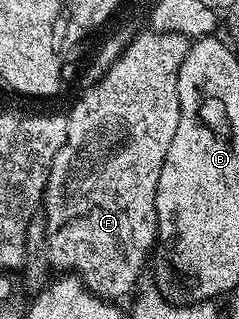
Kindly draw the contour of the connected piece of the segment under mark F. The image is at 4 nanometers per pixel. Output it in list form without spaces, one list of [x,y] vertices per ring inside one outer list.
[[[145,30],[136,36],[132,44],[122,53],[105,76],[92,88],[83,92],[80,100],[72,107],[72,112],[67,112],[68,136],[58,149],[48,174],[48,184],[44,190],[42,214],[46,220],[46,245],[48,246],[48,265],[53,272],[71,273],[80,279],[99,299],[120,301],[123,295],[131,296],[141,282],[140,270],[145,270],[156,241],[156,194],[158,193],[158,173],[162,173],[162,161],[166,157],[166,149],[170,149],[170,141],[174,141],[174,133],[178,133],[178,69],[186,57],[189,40],[174,31]]]

